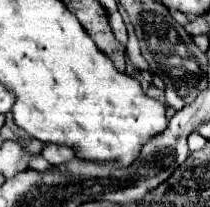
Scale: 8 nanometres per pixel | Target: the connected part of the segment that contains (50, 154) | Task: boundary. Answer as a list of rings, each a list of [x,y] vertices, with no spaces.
[[[47,144],[41,154],[51,164],[65,164],[67,160],[75,158],[75,148],[67,148],[67,146],[59,146],[59,144]]]

